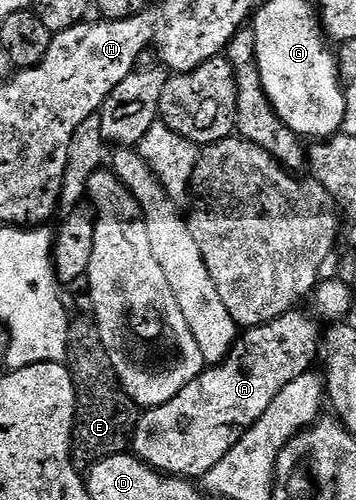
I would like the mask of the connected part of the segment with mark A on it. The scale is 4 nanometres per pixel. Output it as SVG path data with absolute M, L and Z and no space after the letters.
M292 311L281 315L277 319L273 319L264 325L258 325L252 329L247 329L246 332L236 340L235 345L229 351L229 355L218 362L214 367L204 368L188 386L182 387L173 399L169 399L161 406L155 408L148 408L146 412L140 416L139 420L135 422L134 430L129 438L129 449L134 456L138 457L140 461L144 461L150 469L155 469L164 475L172 477L185 477L188 479L203 479L206 478L207 472L213 467L217 467L217 463L221 463L221 459L225 459L225 455L229 455L229 451L234 447L235 442L241 439L241 435L246 429L251 429L253 423L257 423L257 419L261 419L261 415L265 415L265 411L269 407L269 403L273 403L273 399L277 399L277 395L281 395L281 391L285 387L289 387L289 383L293 383L293 379L297 379L303 373L308 372L312 368L311 365L316 364L317 358L321 353L321 328L315 321L310 321L305 314L300 311Z

